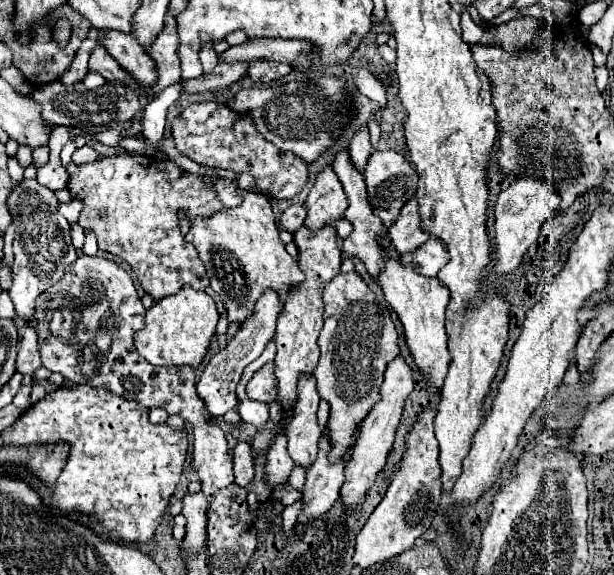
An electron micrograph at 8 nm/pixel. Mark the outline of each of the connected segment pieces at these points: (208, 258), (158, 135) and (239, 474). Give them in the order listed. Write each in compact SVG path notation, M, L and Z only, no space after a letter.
M238 189L238 197L242 199L238 207L226 207L208 219L194 219L186 239L198 249L210 285L222 297L224 307L228 309L228 321L242 323L252 313L254 303L266 289L286 293L292 285L304 279L304 273L298 269L296 259L288 255L278 237L280 231L268 197L246 189Z
M182 81L168 86L160 95L151 99L142 114L141 133L151 142L146 147L146 155L152 156L160 150L160 143L164 136L166 115L168 108L174 104L182 94Z
M238 443L234 447L234 477L242 489L248 489L254 479L254 455L248 443Z

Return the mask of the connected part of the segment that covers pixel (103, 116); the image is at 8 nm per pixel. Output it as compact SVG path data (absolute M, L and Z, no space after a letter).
M54 81L36 87L36 101L42 105L42 121L46 125L74 125L84 129L86 133L104 133L108 129L116 129L118 125L130 121L132 115L140 109L138 95L132 89L114 83L106 83L104 87L90 91L84 87L84 83L64 85L60 81Z

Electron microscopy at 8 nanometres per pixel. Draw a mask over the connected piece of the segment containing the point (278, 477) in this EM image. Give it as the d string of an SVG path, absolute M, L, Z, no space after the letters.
M280 431L280 435L276 437L276 443L274 443L272 449L268 451L266 481L272 483L272 485L286 483L292 467L294 467L294 461L290 459L288 449L286 449L286 435L284 435L284 431Z

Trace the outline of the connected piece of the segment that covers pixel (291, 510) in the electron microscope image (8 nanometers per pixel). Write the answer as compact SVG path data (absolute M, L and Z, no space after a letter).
M300 497L298 501L294 501L294 503L290 503L290 505L286 505L284 507L284 511L282 511L282 521L284 521L284 535L285 538L288 539L291 536L292 525L296 523L296 517L302 513L302 507L304 507L304 499Z

